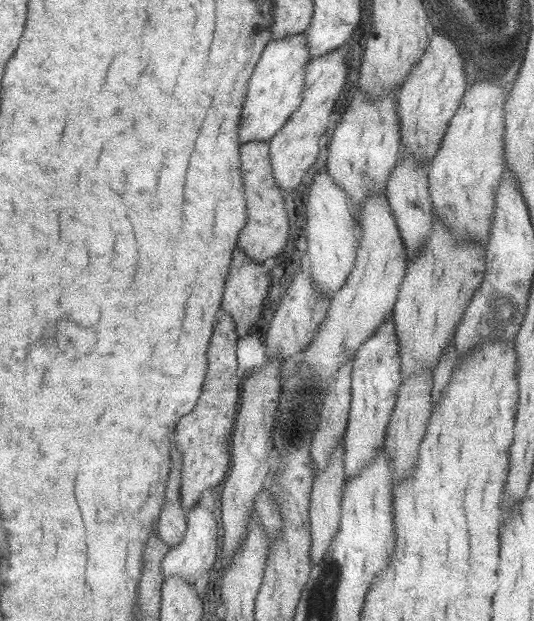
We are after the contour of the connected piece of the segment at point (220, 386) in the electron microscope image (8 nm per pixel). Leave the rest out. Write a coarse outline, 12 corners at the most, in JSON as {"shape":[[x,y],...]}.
{"shape":[[231,313],[208,350],[204,392],[177,423],[182,505],[223,482],[242,402]]}

